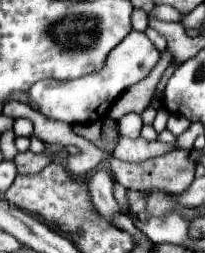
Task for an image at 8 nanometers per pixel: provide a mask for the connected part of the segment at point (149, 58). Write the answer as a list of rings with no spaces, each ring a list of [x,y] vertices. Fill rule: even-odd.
[[[130,31],[130,35],[126,35],[126,39],[118,47],[114,47],[114,51],[110,51],[102,71],[94,71],[94,75],[86,75],[72,81],[54,81],[54,79],[38,81],[34,87],[30,87],[28,95],[38,105],[38,111],[48,119],[64,121],[70,125],[92,123],[90,119],[104,117],[110,105],[128,87],[142,81],[154,69],[158,59],[160,59],[160,51],[152,45],[152,41],[140,31]]]

